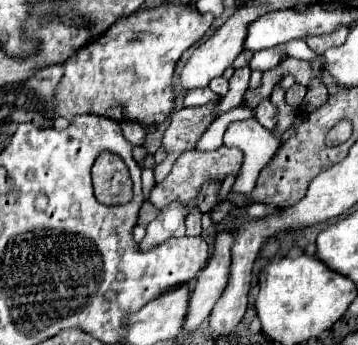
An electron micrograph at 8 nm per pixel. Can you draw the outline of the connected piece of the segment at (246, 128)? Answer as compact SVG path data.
M251 118L251 120L243 120L243 122L233 122L229 126L225 132L225 144L237 146L245 154L243 166L237 174L233 190L249 196L251 190L255 188L259 172L277 152L281 138L267 132L257 120Z

